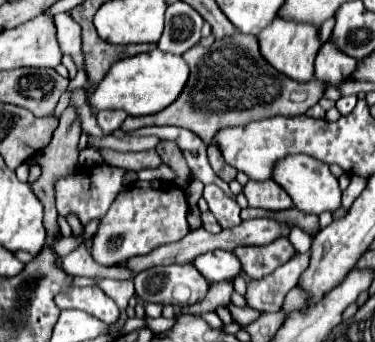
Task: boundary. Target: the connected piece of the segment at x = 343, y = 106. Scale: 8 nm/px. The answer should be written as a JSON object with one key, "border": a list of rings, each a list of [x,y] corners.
{"border":[[[343,96],[341,100],[337,100],[337,110],[339,110],[339,114],[341,116],[345,116],[345,114],[351,114],[351,110],[355,108],[355,104],[357,104],[357,96]]]}

